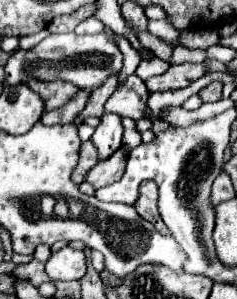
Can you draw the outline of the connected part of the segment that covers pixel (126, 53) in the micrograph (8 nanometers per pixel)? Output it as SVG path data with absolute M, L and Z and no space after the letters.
M106 26L104 27L104 33L108 36L113 36L113 39L117 42L117 45L123 53L123 67L119 74L119 80L123 82L123 80L126 80L135 72L141 62L141 58L126 38L113 34Z

